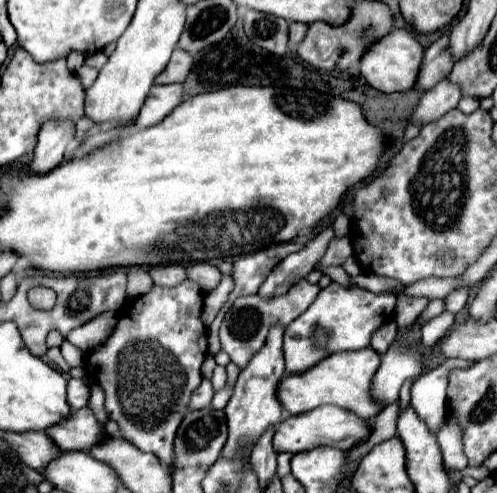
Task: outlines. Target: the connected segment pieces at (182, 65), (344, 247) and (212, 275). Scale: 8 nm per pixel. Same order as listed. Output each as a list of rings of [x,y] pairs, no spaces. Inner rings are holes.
[[[174,49],[170,63],[166,69],[156,77],[158,85],[170,85],[170,83],[182,83],[192,67],[192,55],[184,53],[182,49]]]
[[[348,237],[344,239],[332,239],[324,257],[318,261],[320,267],[330,267],[330,265],[342,265],[348,257],[352,255],[352,241],[348,241]]]
[[[200,261],[200,263],[186,265],[186,275],[188,275],[188,279],[196,281],[204,289],[204,293],[212,291],[218,285],[220,277],[222,277],[218,267],[212,265],[210,261]]]

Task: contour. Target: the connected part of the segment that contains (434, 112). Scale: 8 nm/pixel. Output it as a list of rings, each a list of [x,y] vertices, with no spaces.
[[[438,81],[432,89],[428,89],[414,115],[412,115],[412,123],[420,123],[420,125],[426,125],[426,123],[432,123],[436,119],[440,119],[444,113],[448,113],[450,109],[454,109],[460,101],[462,93],[460,93],[460,85],[456,85],[454,81]]]

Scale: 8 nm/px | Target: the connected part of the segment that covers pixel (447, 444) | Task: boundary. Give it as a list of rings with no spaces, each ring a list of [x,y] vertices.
[[[446,419],[446,423],[442,425],[442,429],[436,435],[446,467],[448,465],[452,469],[466,469],[468,467],[468,459],[464,457],[460,437],[462,437],[462,429],[458,429],[454,423],[448,423],[448,419]]]

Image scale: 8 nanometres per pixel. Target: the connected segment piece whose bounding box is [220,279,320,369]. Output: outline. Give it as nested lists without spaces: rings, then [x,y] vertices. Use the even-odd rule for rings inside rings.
[[[298,281],[290,293],[282,295],[282,297],[274,297],[274,299],[262,299],[258,295],[250,295],[250,297],[238,297],[232,305],[232,309],[226,313],[222,327],[220,327],[220,341],[222,341],[222,349],[230,355],[232,363],[236,363],[240,369],[244,369],[250,361],[250,357],[256,355],[256,351],[260,351],[264,347],[264,341],[268,337],[268,331],[272,325],[282,325],[288,327],[288,323],[292,323],[292,319],[296,319],[300,313],[304,313],[314,299],[320,293],[320,285],[310,285],[308,281]]]

